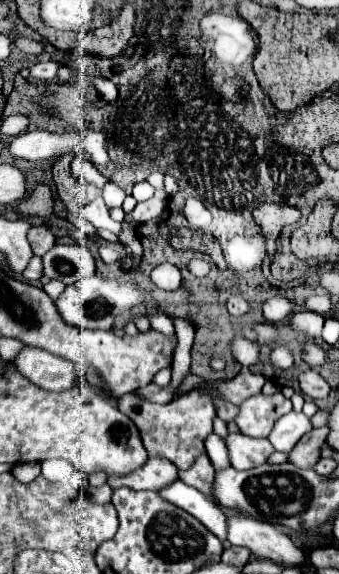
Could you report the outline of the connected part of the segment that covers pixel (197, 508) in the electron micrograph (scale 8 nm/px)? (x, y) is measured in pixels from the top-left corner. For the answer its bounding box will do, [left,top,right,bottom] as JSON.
[160,481,226,541]

